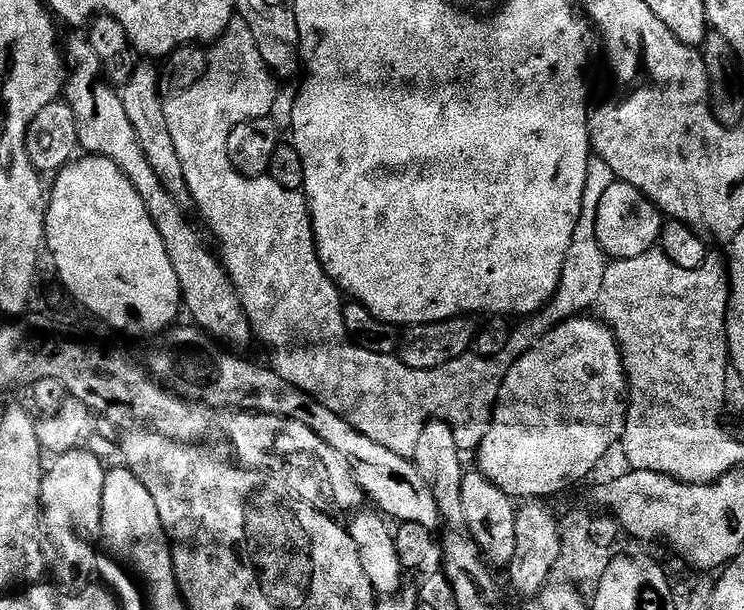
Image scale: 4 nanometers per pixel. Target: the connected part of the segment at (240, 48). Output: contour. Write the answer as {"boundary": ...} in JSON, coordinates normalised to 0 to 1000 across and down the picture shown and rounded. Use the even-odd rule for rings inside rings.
{"boundary":[[[319,23],[294,66],[284,74],[280,113],[273,128],[261,141],[238,149],[238,157],[227,156],[220,166],[223,208],[234,231],[234,246],[239,246],[239,266],[245,266],[251,316],[258,321],[276,364],[285,372],[286,384],[301,405],[298,431],[317,469],[317,480],[323,484],[343,556],[351,557],[371,582],[370,607],[386,630],[401,633],[418,649],[429,649],[438,666],[444,666],[444,672],[465,685],[476,705],[492,711],[497,725],[508,725],[508,731],[519,731],[519,738],[551,751],[575,690],[590,687],[605,698],[620,743],[641,739],[661,697],[661,679],[680,623],[681,603],[731,551],[733,539],[724,526],[703,526],[704,531],[696,531],[690,539],[672,589],[633,577],[583,607],[556,607],[538,592],[534,582],[503,580],[483,570],[468,552],[462,533],[464,487],[438,449],[425,415],[425,385],[407,313],[384,311],[362,287],[328,289],[309,266],[306,234],[315,207],[353,190],[364,192],[366,175],[371,170],[371,138],[372,126],[367,125],[358,102],[352,102],[352,89],[347,89],[336,43]]]}

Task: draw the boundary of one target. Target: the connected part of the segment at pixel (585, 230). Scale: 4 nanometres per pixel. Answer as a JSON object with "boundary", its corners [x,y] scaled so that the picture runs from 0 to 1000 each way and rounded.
{"boundary":[[[797,254],[792,261],[790,284],[788,285],[788,311],[782,325],[782,344],[774,366],[763,421],[758,431],[753,467],[742,485],[742,492],[733,498],[723,513],[724,523],[733,533],[746,534],[755,530],[757,525],[770,523],[776,515],[785,515],[792,508],[800,507],[804,495],[804,482],[809,475],[809,462],[815,456],[815,443],[820,431],[819,420],[812,415],[801,389],[804,331],[809,331],[809,318],[815,318],[815,311],[820,311],[820,305],[827,302],[828,297],[825,279],[820,279],[820,272],[815,272],[812,261],[804,254]]]}

